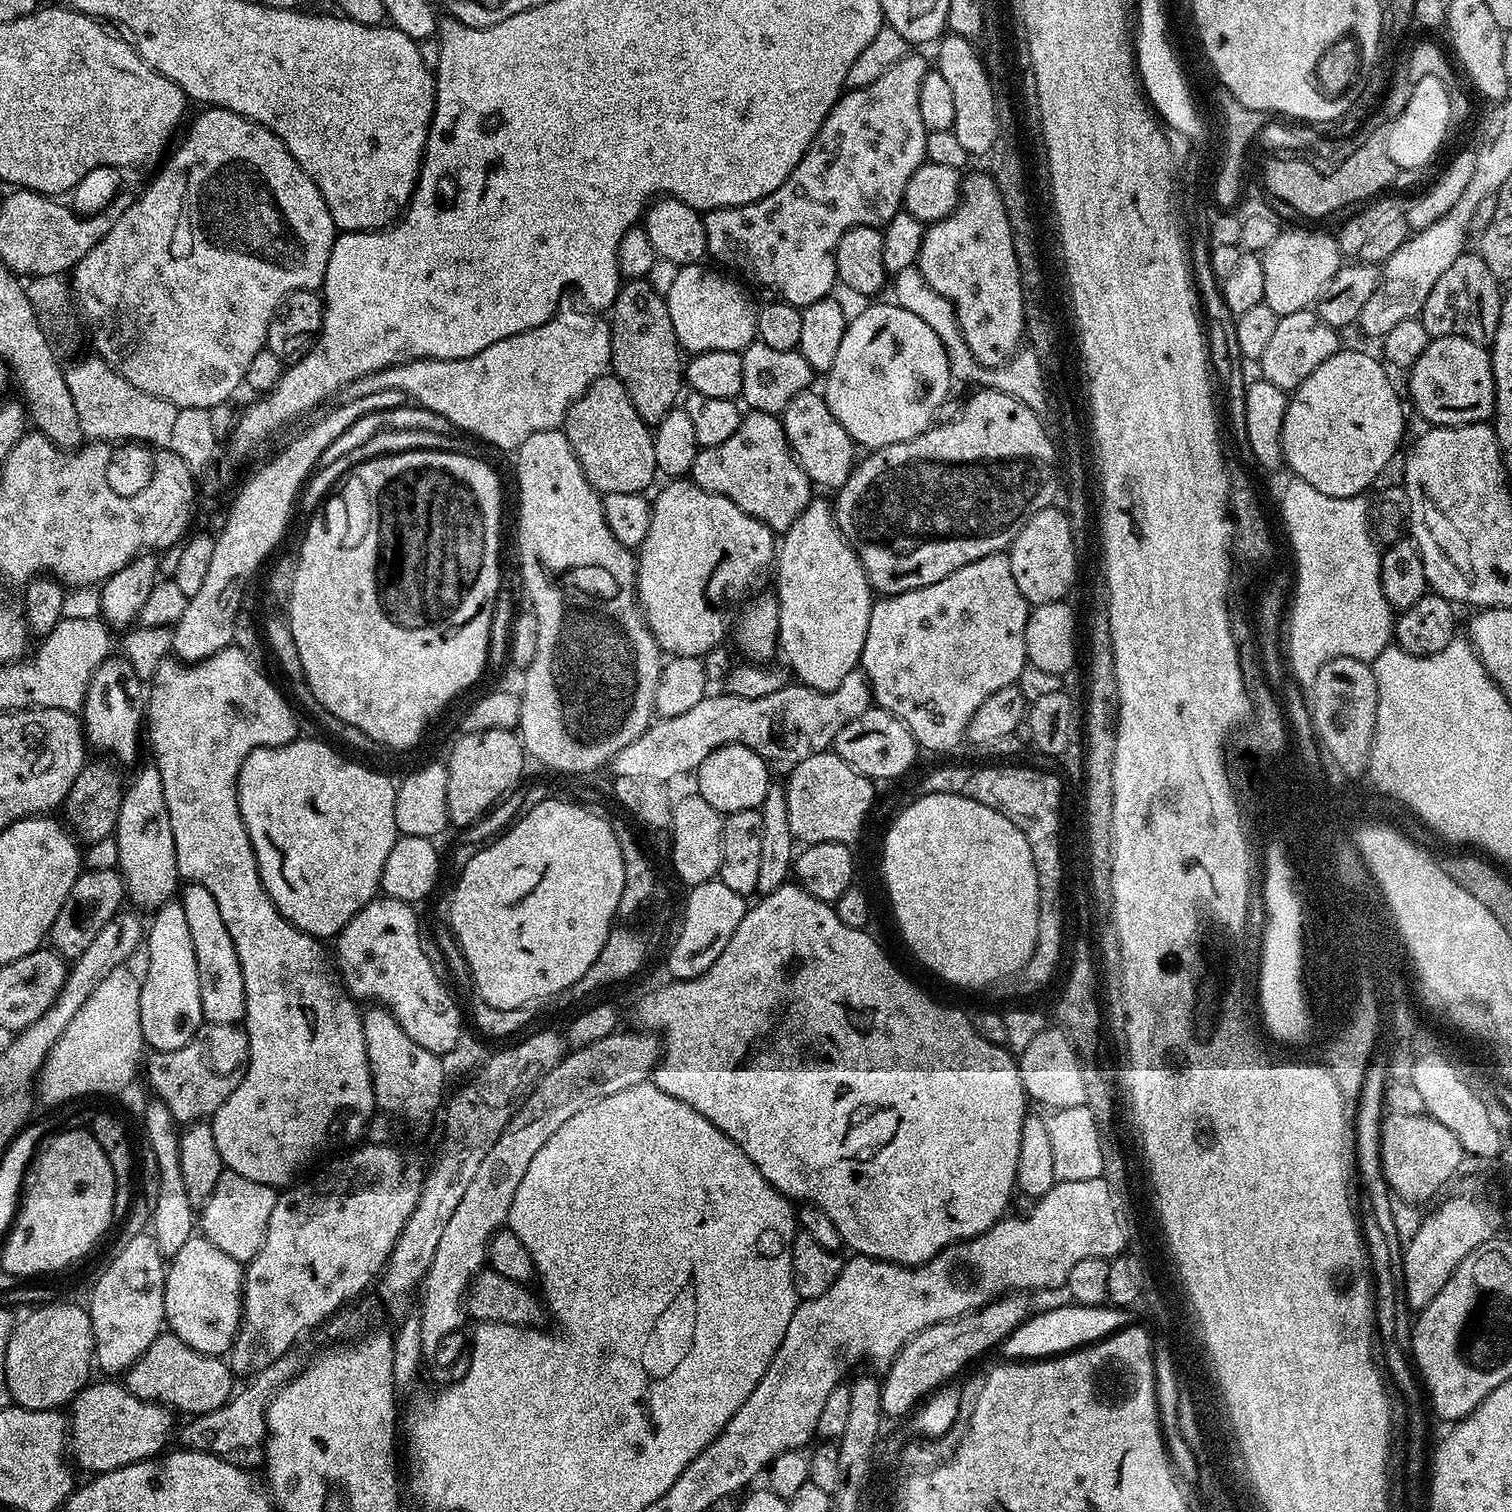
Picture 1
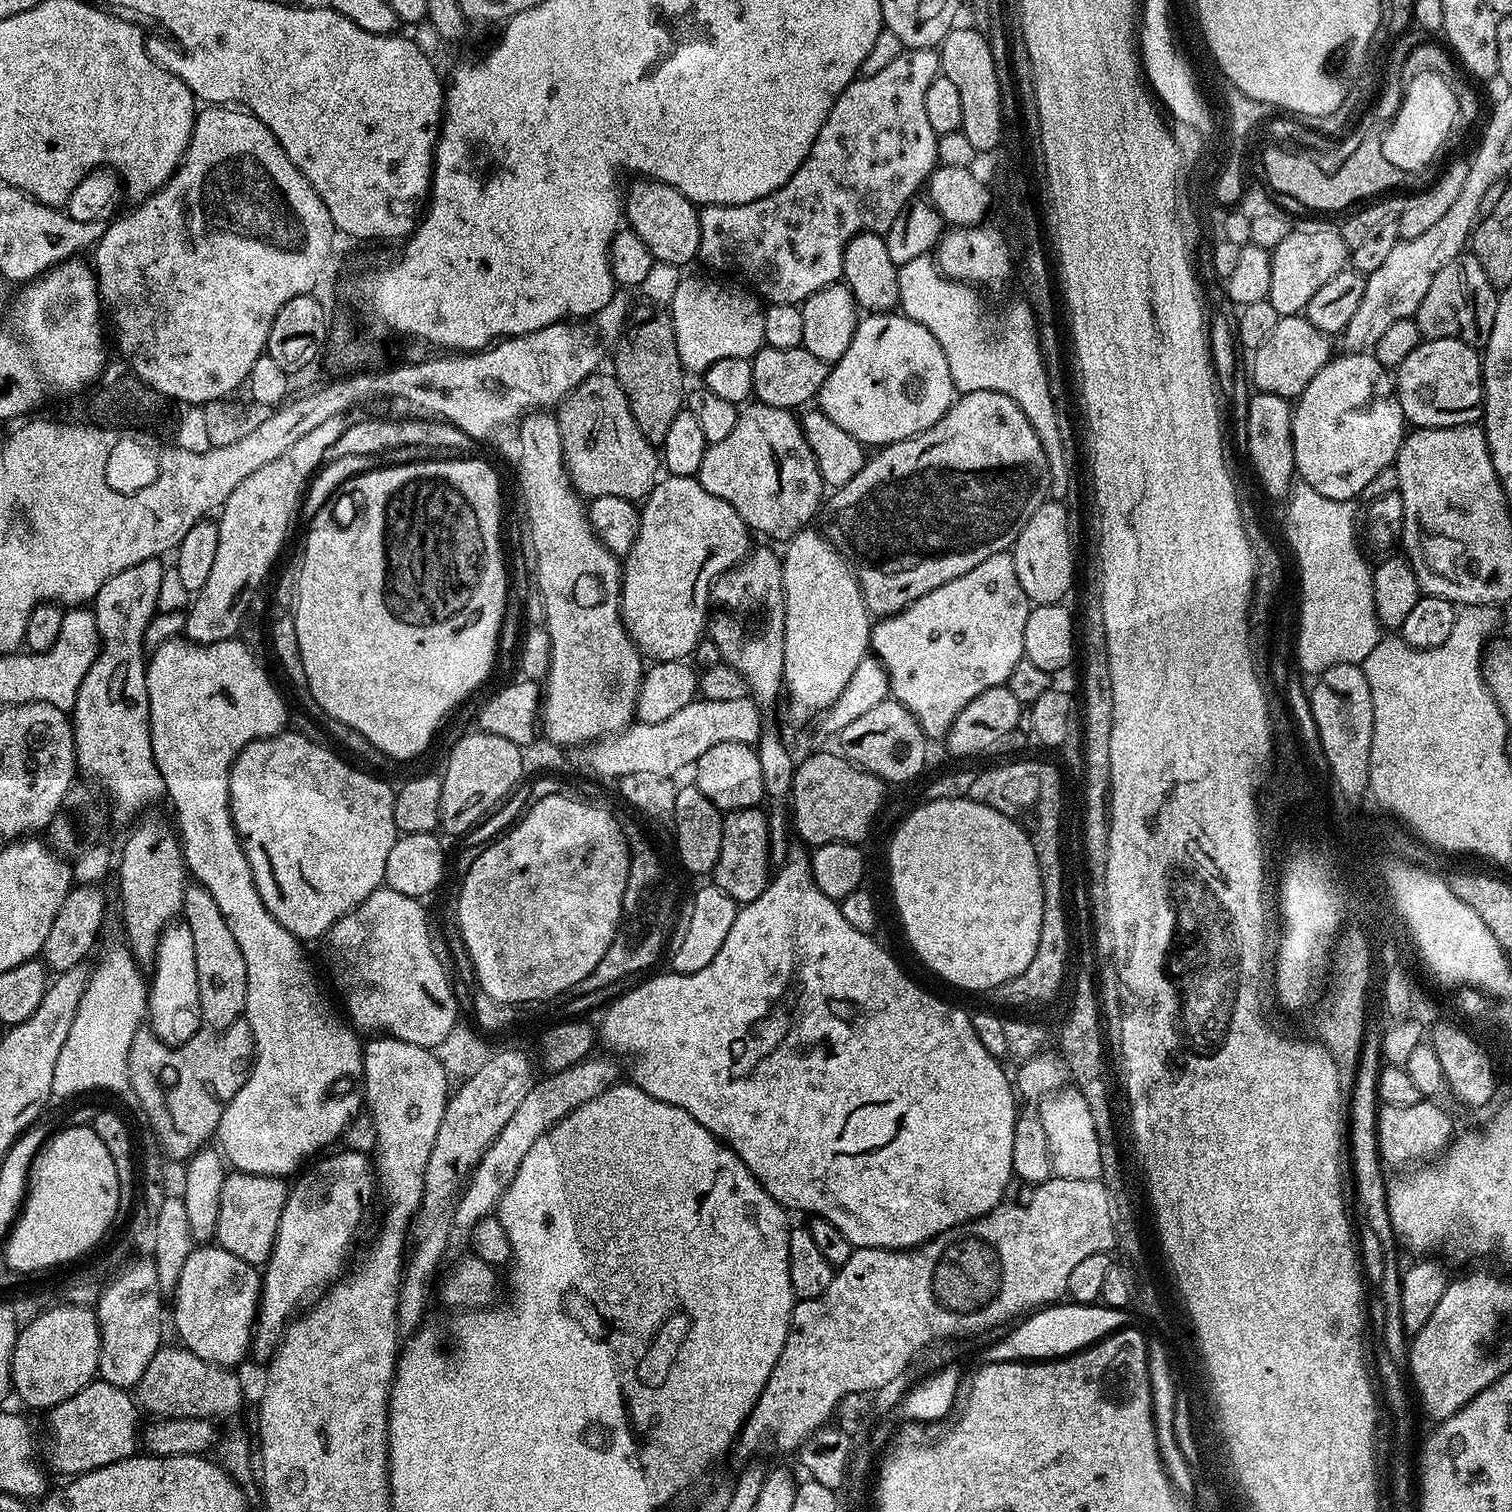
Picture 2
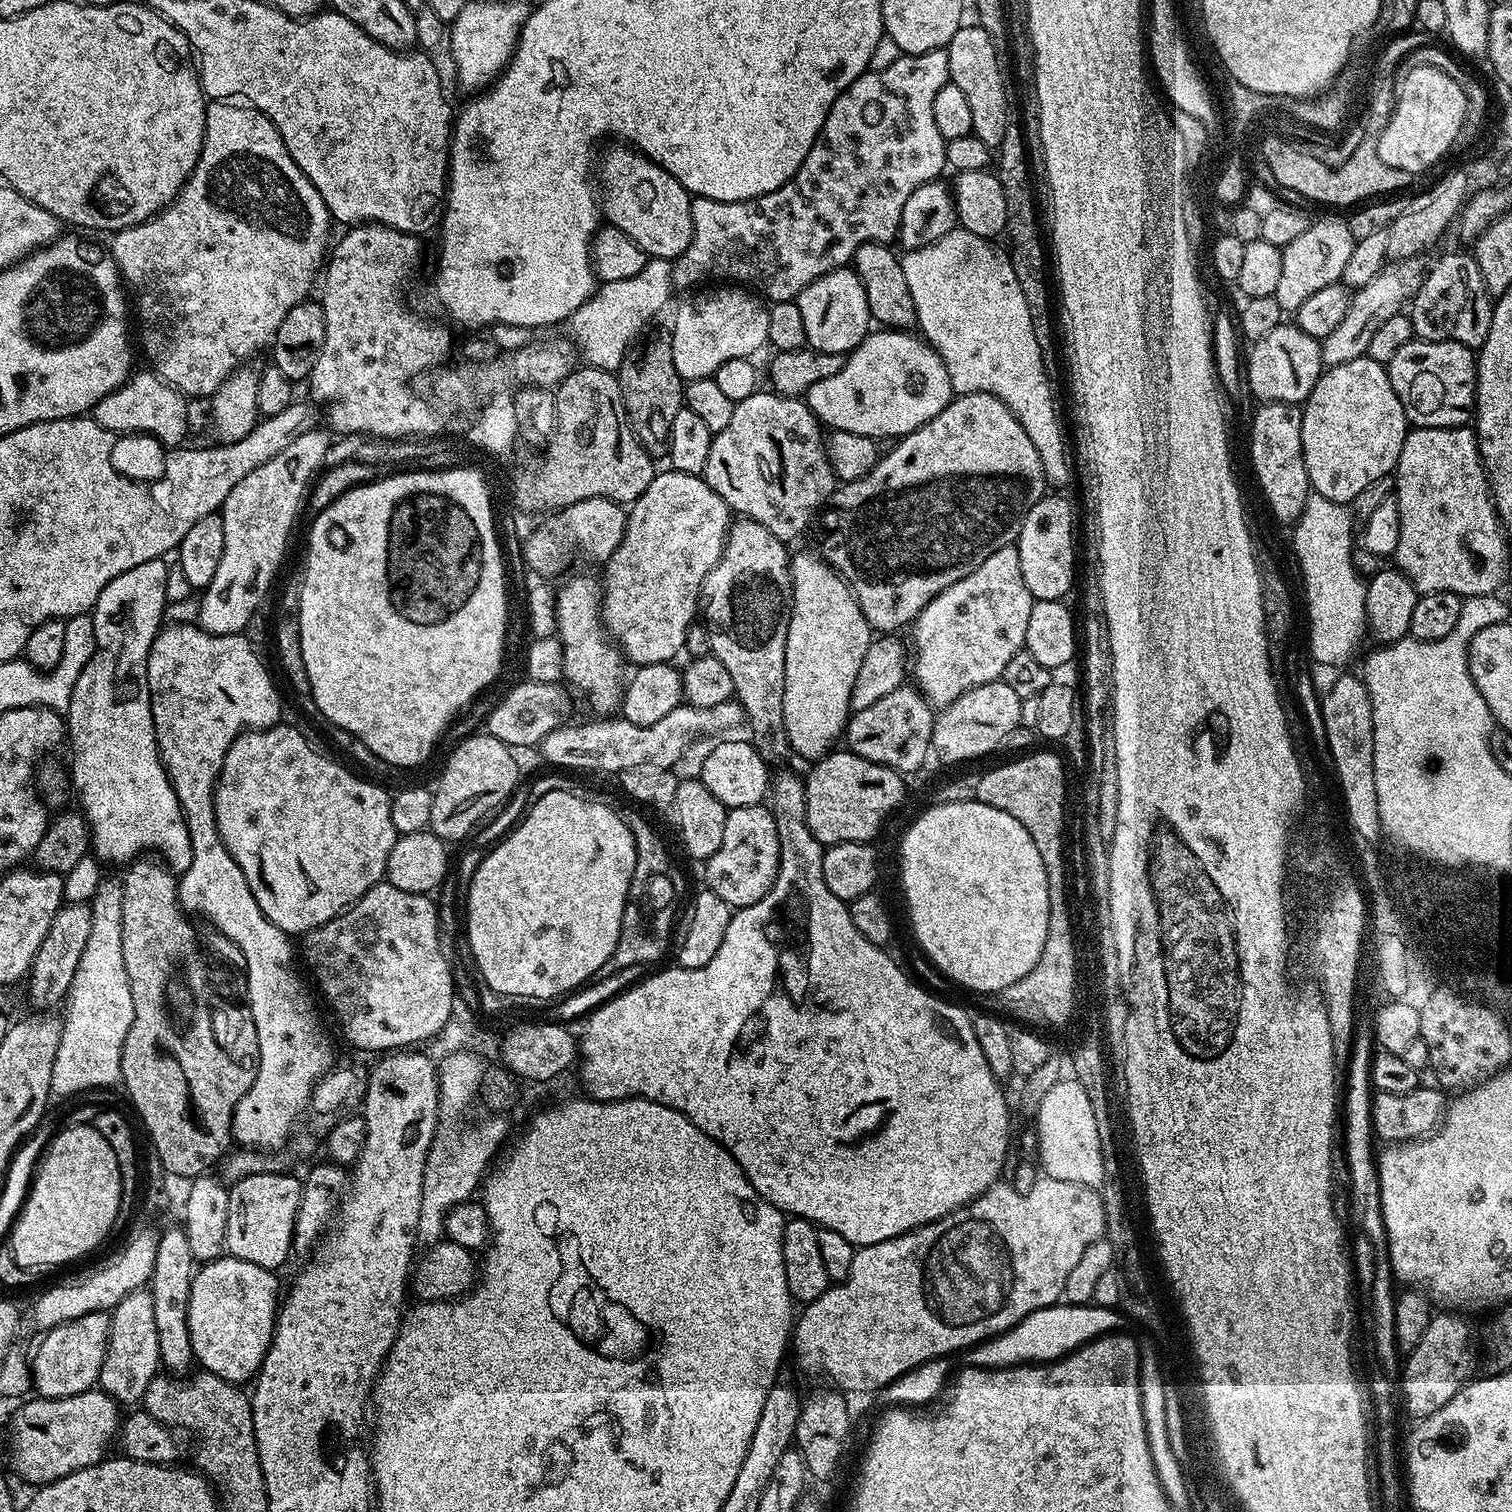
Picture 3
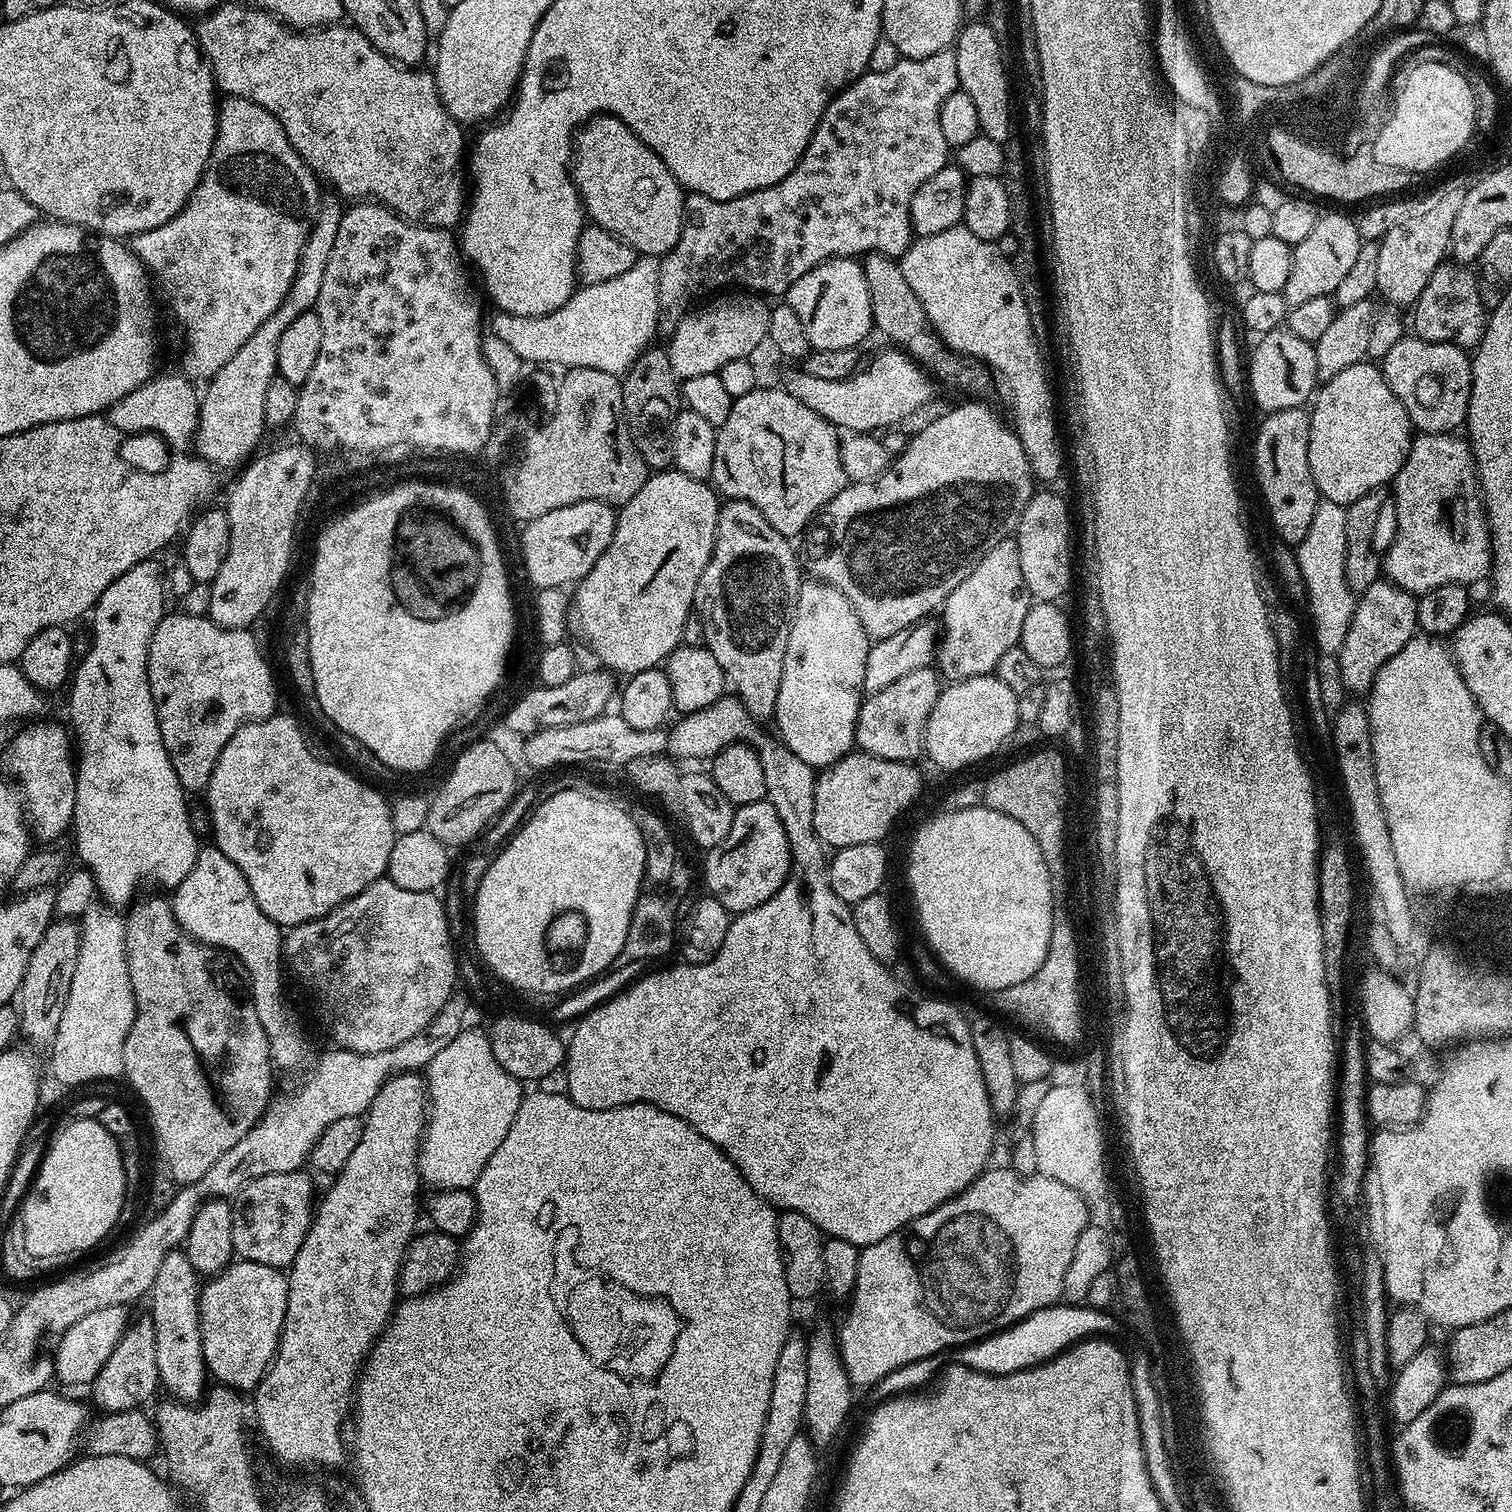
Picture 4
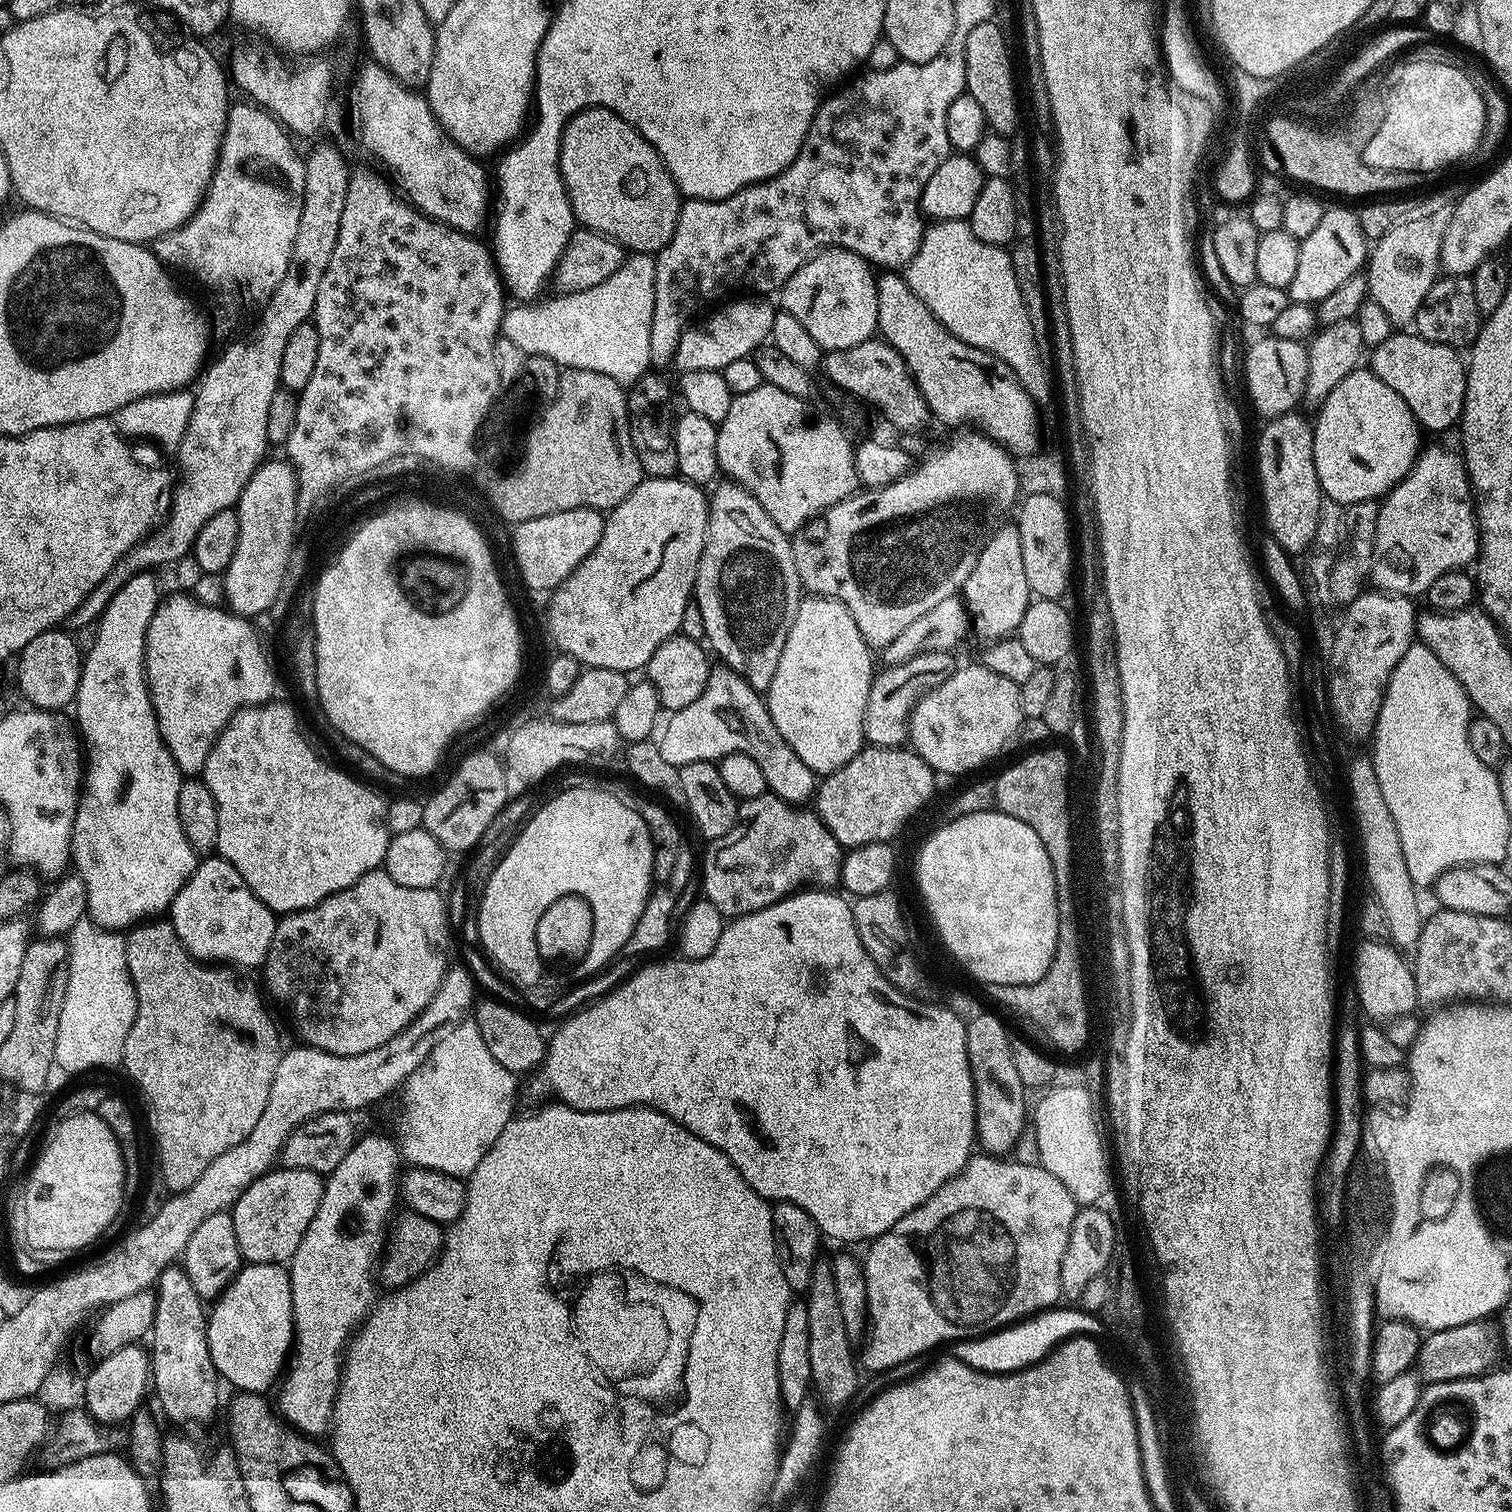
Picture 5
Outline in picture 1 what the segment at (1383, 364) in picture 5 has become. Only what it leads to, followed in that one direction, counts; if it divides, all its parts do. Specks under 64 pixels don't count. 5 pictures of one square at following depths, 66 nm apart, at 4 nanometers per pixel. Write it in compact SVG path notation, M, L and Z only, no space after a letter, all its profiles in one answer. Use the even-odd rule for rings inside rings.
M1437 336L1429 339L1426 350L1411 364L1408 396L1416 412L1427 423L1439 427L1484 422L1493 415L1496 384L1492 381L1489 349L1461 336Z

